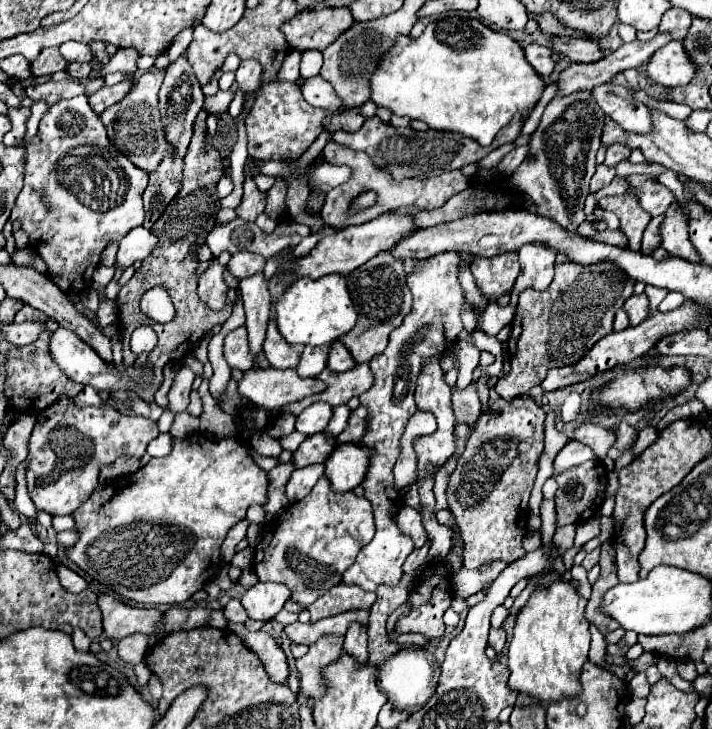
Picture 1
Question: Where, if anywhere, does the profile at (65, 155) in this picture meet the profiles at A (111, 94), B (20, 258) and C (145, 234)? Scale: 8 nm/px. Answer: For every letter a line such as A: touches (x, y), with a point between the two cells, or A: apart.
A: touches (91, 107)
B: touches (40, 257)
C: touches (128, 231)

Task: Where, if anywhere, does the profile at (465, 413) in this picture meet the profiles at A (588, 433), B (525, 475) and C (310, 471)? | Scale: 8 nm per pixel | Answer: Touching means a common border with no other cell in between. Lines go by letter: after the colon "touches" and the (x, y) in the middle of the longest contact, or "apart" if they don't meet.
A: apart
B: touches (476, 419)
C: apart

